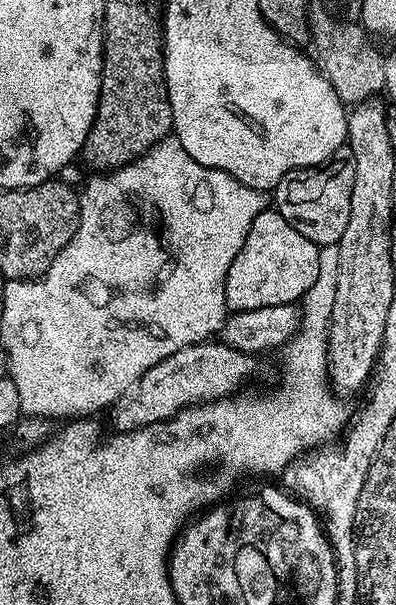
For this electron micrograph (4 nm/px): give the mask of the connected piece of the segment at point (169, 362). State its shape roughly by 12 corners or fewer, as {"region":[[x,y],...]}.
{"region":[[219,339],[181,347],[109,410],[131,433],[238,394],[256,358]]}

